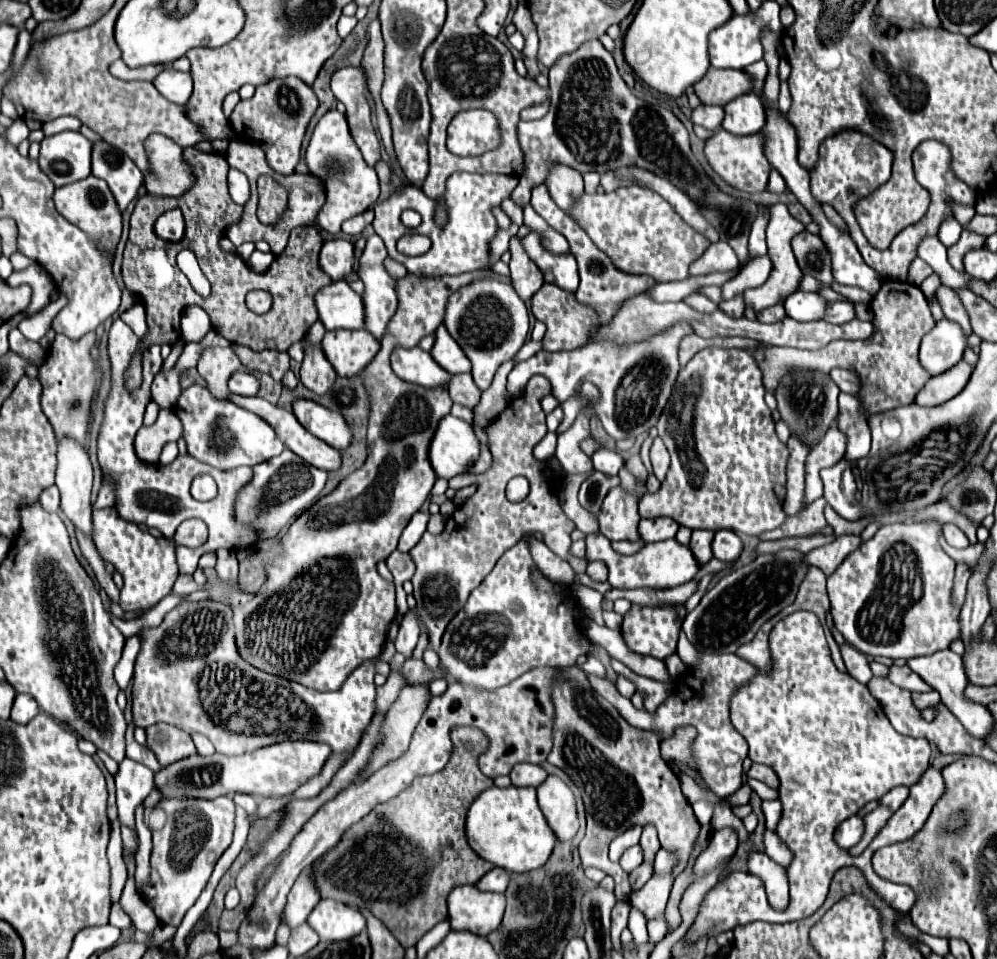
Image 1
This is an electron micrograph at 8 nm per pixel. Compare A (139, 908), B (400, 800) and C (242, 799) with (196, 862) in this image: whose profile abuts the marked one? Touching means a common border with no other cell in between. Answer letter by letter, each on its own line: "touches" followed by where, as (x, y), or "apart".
A: touches (142, 898)
B: apart
C: touches (234, 802)

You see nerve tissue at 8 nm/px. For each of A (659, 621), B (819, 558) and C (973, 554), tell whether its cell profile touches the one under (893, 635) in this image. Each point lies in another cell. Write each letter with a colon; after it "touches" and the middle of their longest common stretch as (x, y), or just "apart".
A: apart
B: touches (843, 560)
C: touches (944, 550)

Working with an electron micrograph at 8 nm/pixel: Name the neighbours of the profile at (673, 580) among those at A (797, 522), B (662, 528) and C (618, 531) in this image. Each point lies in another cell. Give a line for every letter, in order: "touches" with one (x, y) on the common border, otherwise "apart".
A: apart
B: touches (659, 540)
C: touches (605, 536)

